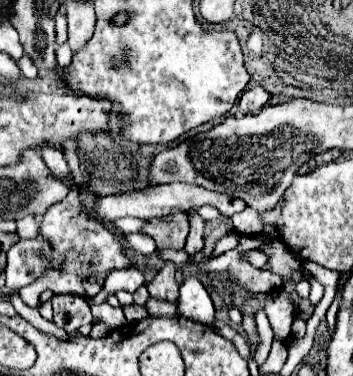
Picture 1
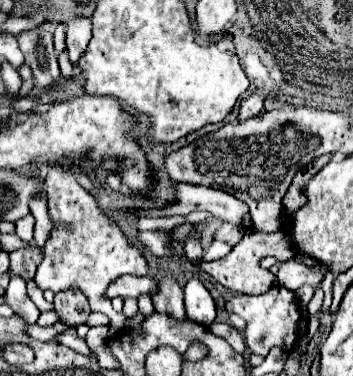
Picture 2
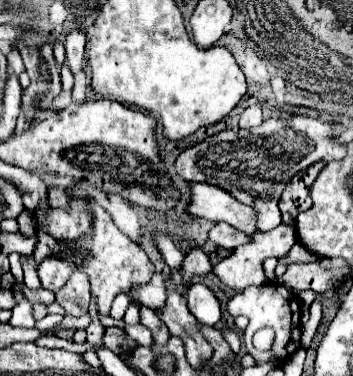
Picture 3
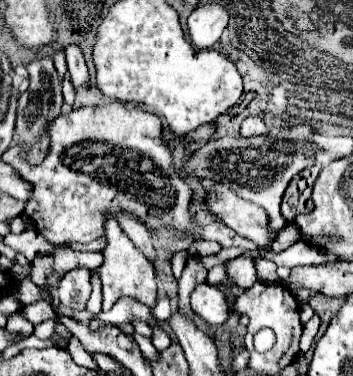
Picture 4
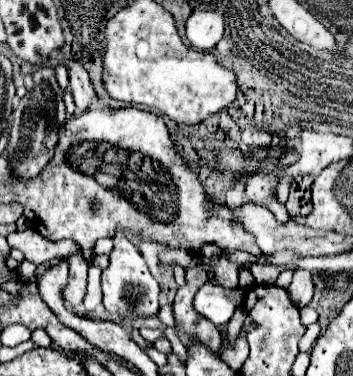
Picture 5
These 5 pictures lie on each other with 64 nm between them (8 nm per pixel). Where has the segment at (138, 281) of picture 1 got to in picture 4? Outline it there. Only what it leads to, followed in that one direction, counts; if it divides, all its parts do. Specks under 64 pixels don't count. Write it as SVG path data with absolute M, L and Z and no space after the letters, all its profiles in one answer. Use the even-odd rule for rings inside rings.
M158 296L154 308L150 308L150 310L152 310L154 318L158 318L158 320L166 320L166 318L170 318L170 314L172 314L170 298L168 298L168 296Z

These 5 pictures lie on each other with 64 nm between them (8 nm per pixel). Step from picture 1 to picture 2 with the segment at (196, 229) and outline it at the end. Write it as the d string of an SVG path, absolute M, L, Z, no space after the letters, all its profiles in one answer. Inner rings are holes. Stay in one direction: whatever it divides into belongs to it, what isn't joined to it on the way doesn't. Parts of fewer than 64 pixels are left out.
M194 230L194 232L190 234L190 238L186 240L186 244L184 244L184 254L186 254L192 262L198 262L198 260L202 258L204 250L202 250L200 240L198 240L198 230Z

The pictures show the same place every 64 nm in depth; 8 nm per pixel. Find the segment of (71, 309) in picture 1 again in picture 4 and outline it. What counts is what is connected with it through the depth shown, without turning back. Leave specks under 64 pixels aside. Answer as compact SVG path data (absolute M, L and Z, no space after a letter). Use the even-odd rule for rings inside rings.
M74 268L64 274L60 288L56 290L58 300L72 308L72 310L84 310L86 302L90 298L92 284L90 284L90 270L86 268Z

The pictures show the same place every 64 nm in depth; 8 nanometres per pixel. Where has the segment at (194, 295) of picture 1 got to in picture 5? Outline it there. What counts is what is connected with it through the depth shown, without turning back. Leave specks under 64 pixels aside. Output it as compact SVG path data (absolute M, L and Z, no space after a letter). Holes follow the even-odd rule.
M206 282L194 296L194 308L198 314L208 318L212 324L222 326L228 324L234 310L242 304L244 292L236 290L236 300L226 292L226 288Z

